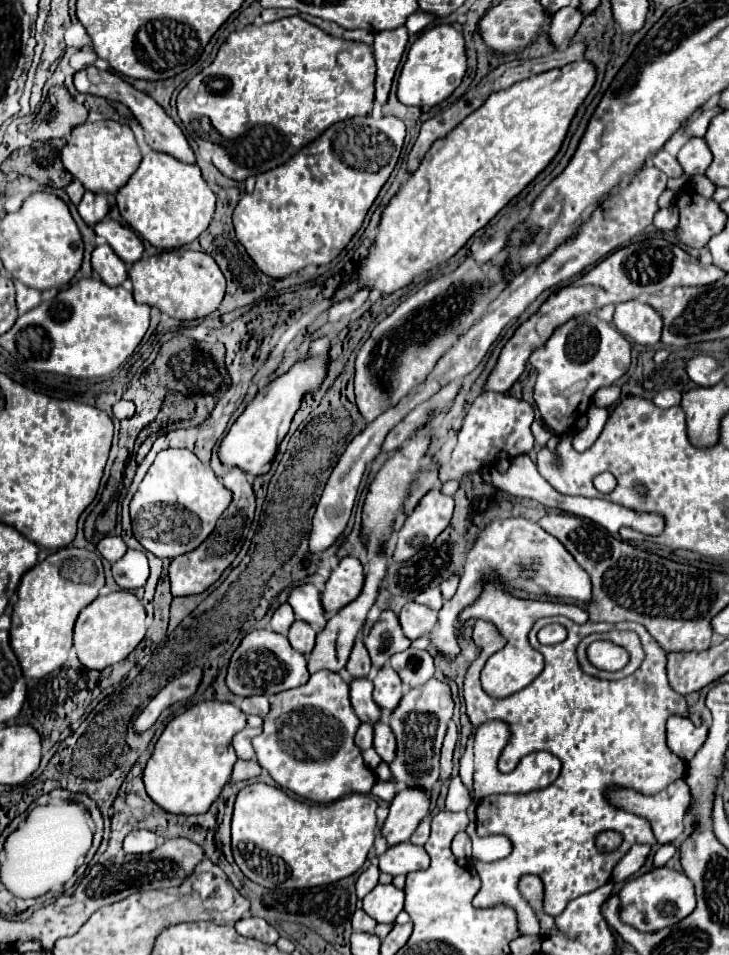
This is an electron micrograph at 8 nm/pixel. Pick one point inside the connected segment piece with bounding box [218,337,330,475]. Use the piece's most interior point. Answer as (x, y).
(251, 443)

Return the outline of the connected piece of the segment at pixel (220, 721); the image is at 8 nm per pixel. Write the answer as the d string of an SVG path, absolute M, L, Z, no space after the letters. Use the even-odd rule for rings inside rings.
M202 701L186 709L182 715L174 717L162 731L154 747L154 753L148 759L148 765L144 769L146 793L152 797L156 805L160 805L168 813L174 815L206 813L232 775L232 767L238 761L232 749L232 737L244 727L246 727L246 715L232 703L222 703L222 701Z

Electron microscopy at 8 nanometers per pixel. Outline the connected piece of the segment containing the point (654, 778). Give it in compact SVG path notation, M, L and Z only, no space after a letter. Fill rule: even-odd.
M566 617L538 619L530 631L530 645L544 655L544 671L528 687L506 699L492 699L480 687L480 671L488 657L504 647L504 637L492 623L478 619L474 625L474 641L480 647L480 655L464 679L466 711L474 727L490 719L508 721L512 737L498 759L498 769L510 773L524 755L534 751L548 751L562 761L560 775L552 785L530 793L488 795L476 805L476 833L506 835L512 843L512 853L492 863L476 863L482 889L474 897L474 907L508 905L516 911L522 935L540 935L536 915L518 893L518 879L524 873L534 873L544 881L544 911L556 917L568 901L604 885L614 865L632 845L656 845L650 823L640 815L606 803L604 791L608 787L632 787L640 795L654 795L676 779L684 779L686 767L676 767L680 759L670 753L666 745L666 719L672 713L686 715L686 699L668 685L666 653L638 623L606 625L588 621L576 625ZM548 623L564 625L568 637L556 645L542 645L536 633ZM612 629L636 631L646 659L632 675L618 681L586 675L578 665L576 645L590 635L590 631L602 633ZM606 829L624 835L622 845L612 853L598 851L594 845L596 835Z

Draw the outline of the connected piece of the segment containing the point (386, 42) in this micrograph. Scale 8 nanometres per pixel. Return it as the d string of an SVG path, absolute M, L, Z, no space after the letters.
M398 27L392 31L380 31L374 35L372 49L374 49L376 63L375 100L380 105L388 101L392 79L396 75L406 43L408 43L406 27Z

